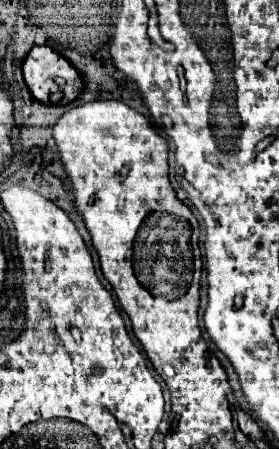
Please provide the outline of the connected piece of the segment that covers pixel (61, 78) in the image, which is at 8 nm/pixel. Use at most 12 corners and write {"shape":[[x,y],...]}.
{"shape":[[34,46],[24,64],[36,100],[84,92],[82,74],[50,46]]}

